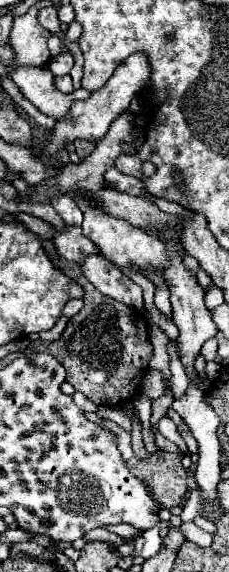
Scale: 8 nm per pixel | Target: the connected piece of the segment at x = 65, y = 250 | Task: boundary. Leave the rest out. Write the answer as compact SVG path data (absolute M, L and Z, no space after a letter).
M68 225L64 231L56 231L54 245L56 245L60 257L74 261L78 265L82 265L82 261L90 255L100 255L98 247L88 237L84 237L80 227Z

